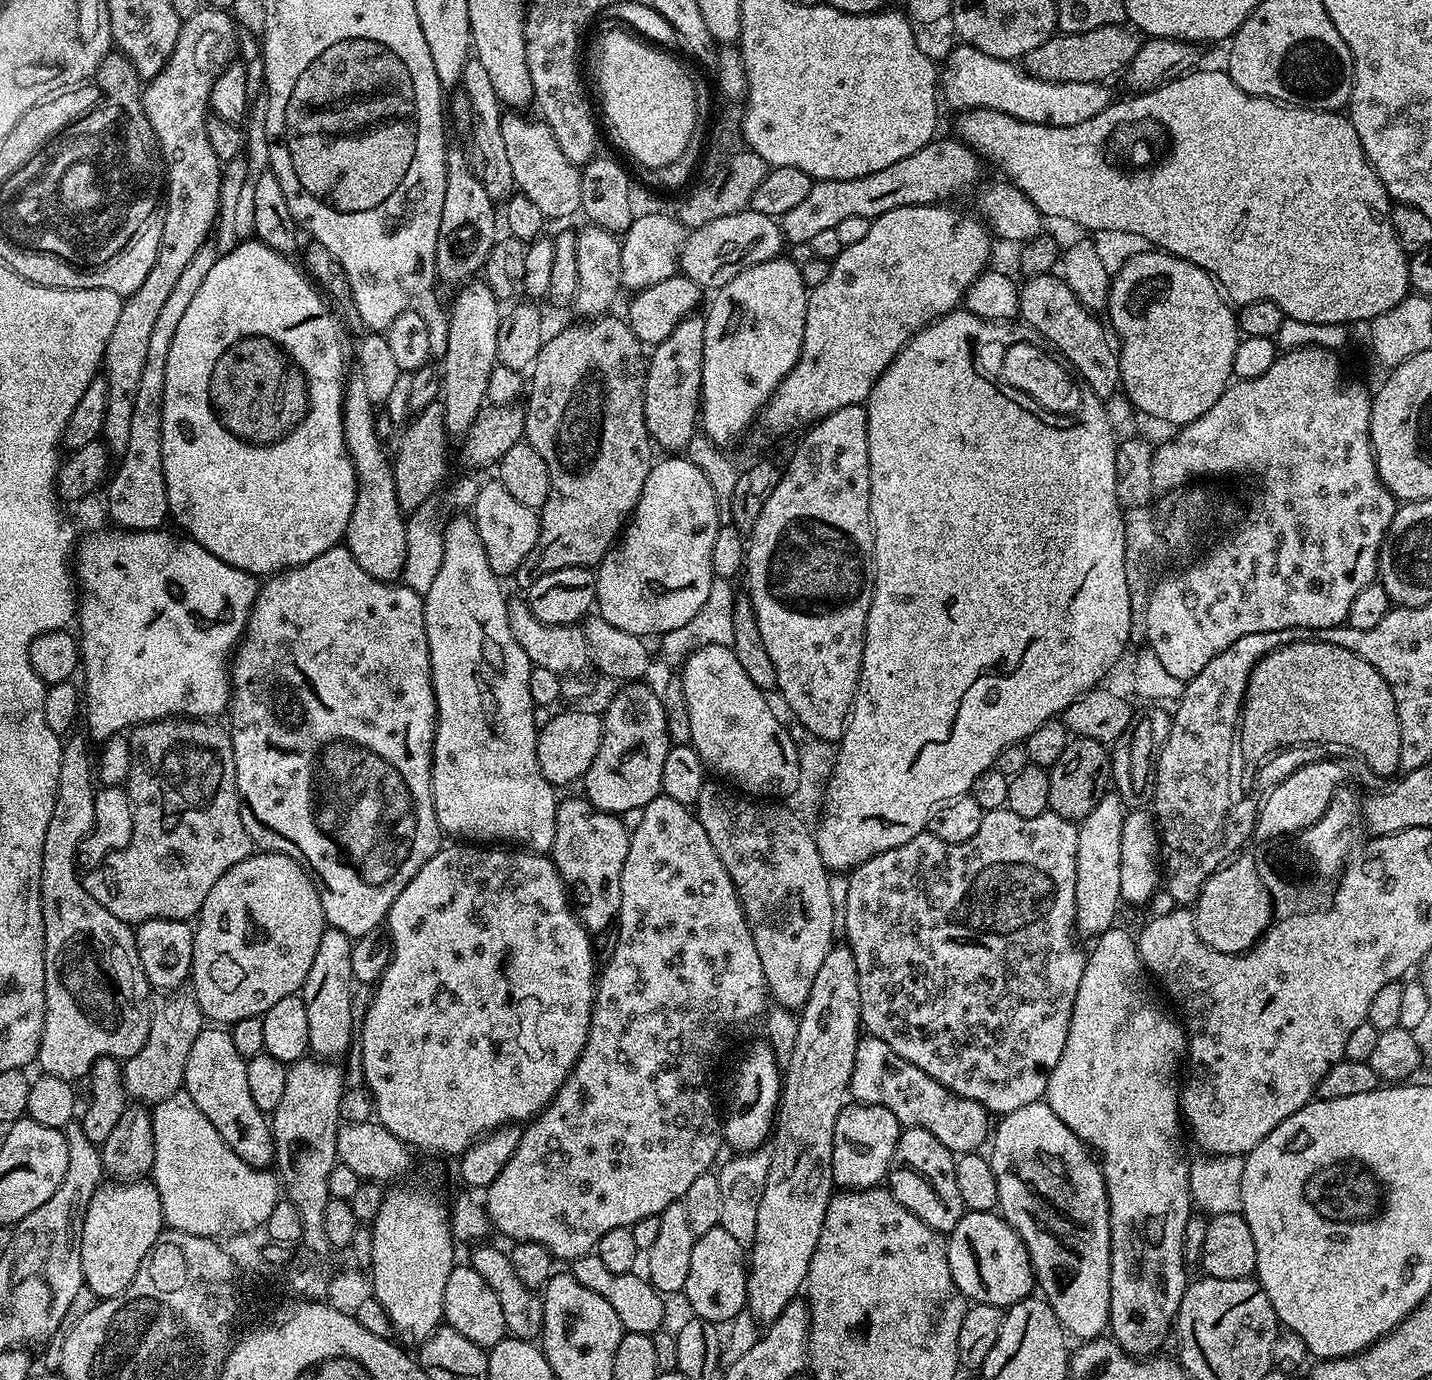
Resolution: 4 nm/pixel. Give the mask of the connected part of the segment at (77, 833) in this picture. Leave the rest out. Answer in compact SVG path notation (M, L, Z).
M72 734L63 741L60 750L60 769L58 770L58 794L54 798L54 814L50 814L50 826L46 826L46 842L42 846L42 878L40 879L40 905L42 906L42 918L44 919L44 1025L42 1026L42 1038L40 1048L36 1051L36 1060L40 1064L39 1071L49 1076L57 1076L69 1082L83 1081L92 1071L94 1062L100 1056L115 1056L127 1058L138 1054L148 1037L148 1017L150 1015L149 1001L144 1001L150 993L150 985L146 974L142 970L142 962L138 958L136 949L136 933L129 925L123 924L106 906L102 906L87 892L78 873L78 849L80 841L87 838L94 826L94 802L97 789L94 784L94 756L88 753L90 740L87 735L76 736Z

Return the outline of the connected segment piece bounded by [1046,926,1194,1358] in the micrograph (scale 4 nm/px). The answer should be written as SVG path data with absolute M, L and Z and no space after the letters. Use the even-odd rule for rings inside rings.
M1113 926L1095 937L1096 949L1087 953L1088 964L1084 967L1082 982L1078 982L1078 998L1074 998L1074 1010L1070 1018L1070 1030L1066 1034L1066 1046L1062 1050L1062 1058L1048 1079L1046 1102L1070 1126L1074 1134L1088 1145L1098 1157L1100 1170L1106 1182L1108 1209L1110 1210L1110 1310L1108 1311L1108 1328L1111 1339L1129 1356L1148 1358L1159 1353L1164 1339L1169 1339L1174 1328L1176 1311L1184 1297L1184 1290L1190 1283L1189 1269L1183 1256L1183 1230L1186 1222L1194 1213L1194 1203L1191 1194L1191 1174L1189 1172L1190 1156L1184 1153L1184 1144L1180 1141L1180 1124L1182 1128L1182 1113L1180 1110L1181 1085L1176 1084L1179 1074L1179 1064L1185 1059L1188 1050L1186 1028L1179 1019L1176 1020L1160 1005L1160 1000L1148 989L1149 977L1146 975L1144 963L1140 960L1140 950L1137 941L1121 926Z

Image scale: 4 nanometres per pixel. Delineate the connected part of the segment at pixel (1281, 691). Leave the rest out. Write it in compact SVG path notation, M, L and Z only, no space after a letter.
M1296 638L1287 644L1280 645L1280 647L1275 648L1268 656L1264 656L1260 659L1254 666L1254 670L1248 679L1248 689L1244 695L1244 708L1240 712L1238 752L1239 755L1244 755L1246 759L1260 762L1269 754L1278 753L1283 749L1304 744L1331 745L1332 748L1336 750L1345 748L1346 751L1353 752L1354 755L1360 756L1361 762L1376 776L1393 775L1392 777L1395 777L1397 773L1401 771L1400 751L1402 750L1402 738L1400 737L1398 710L1394 702L1394 694L1390 690L1386 678L1382 678L1382 674L1378 674L1378 670L1374 670L1374 666L1370 666L1370 662L1366 662L1366 658L1362 658L1358 654L1354 654L1350 650L1346 650L1337 644L1330 644L1323 638L1317 638L1317 640L1299 640L1299 638Z

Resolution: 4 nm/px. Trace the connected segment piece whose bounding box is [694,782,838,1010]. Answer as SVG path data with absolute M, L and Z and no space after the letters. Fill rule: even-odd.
M705 782L702 786L702 794L698 794L694 805L694 815L700 821L702 830L706 830L706 834L710 838L710 842L714 846L714 850L718 854L718 858L722 858L722 866L726 866L726 874L730 874L730 878L736 887L736 893L740 899L740 905L744 907L744 917L748 919L748 925L752 931L754 938L754 946L758 946L758 959L762 962L762 974L767 991L770 993L771 999L775 1001L781 1008L791 1008L799 1010L803 1008L804 1003L810 998L810 986L814 986L814 977L818 975L818 969L822 966L822 962L826 959L826 954L834 946L832 935L838 932L835 924L835 910L830 900L830 870L822 862L822 854L818 854L818 846L816 838L811 827L804 825L804 820L796 812L791 812L784 802L769 802L764 798L753 798L735 787L724 784L712 784Z

